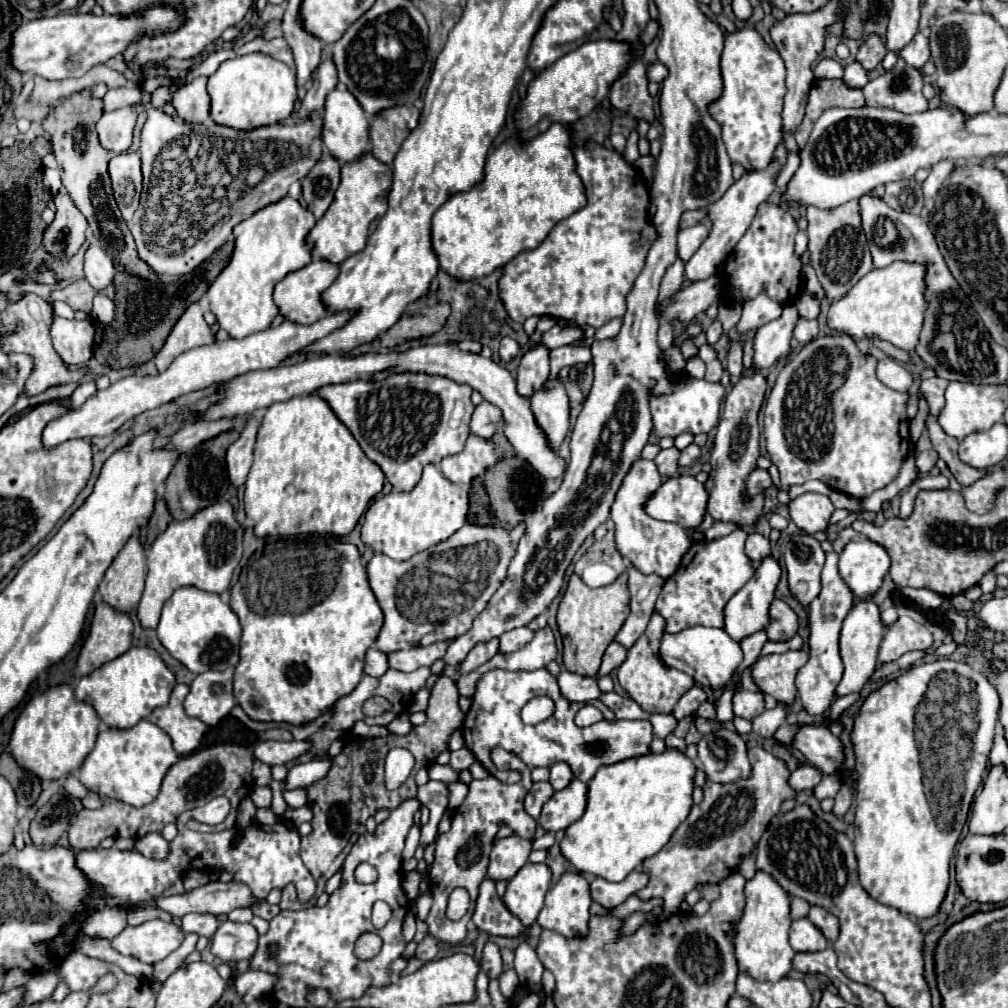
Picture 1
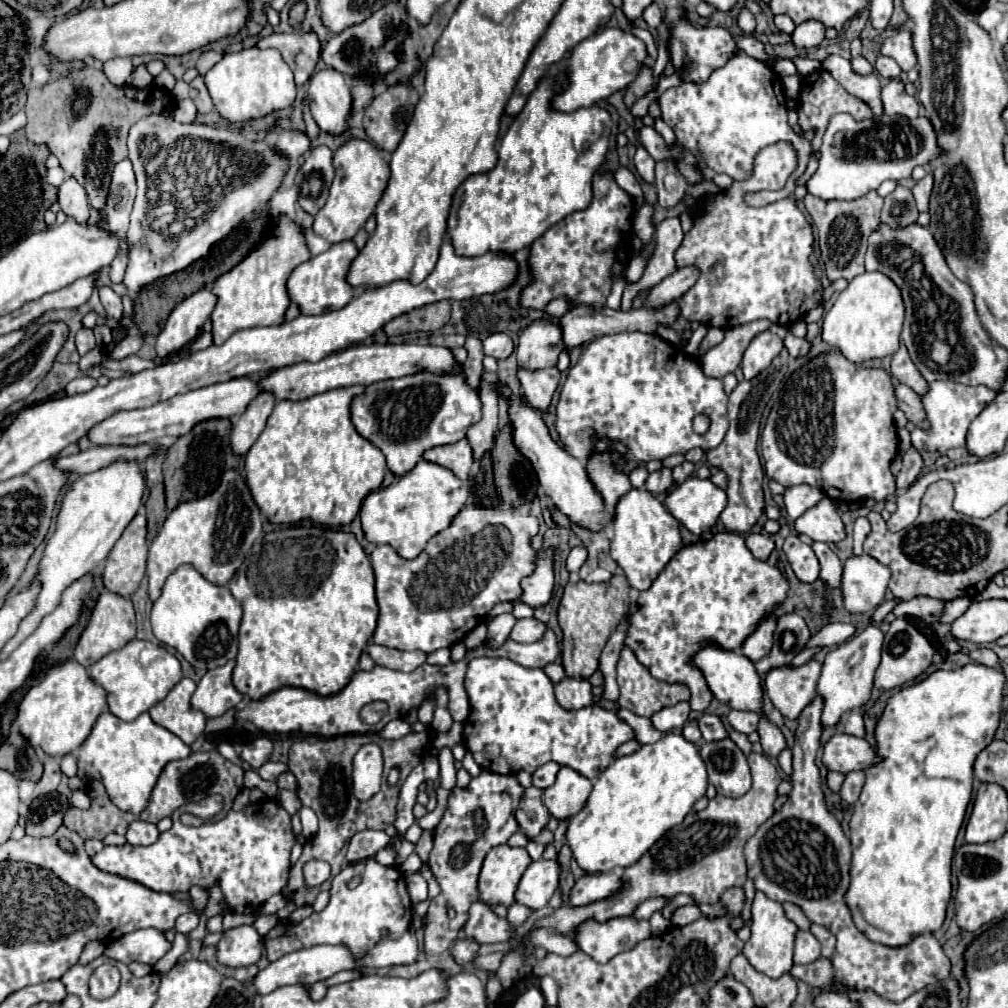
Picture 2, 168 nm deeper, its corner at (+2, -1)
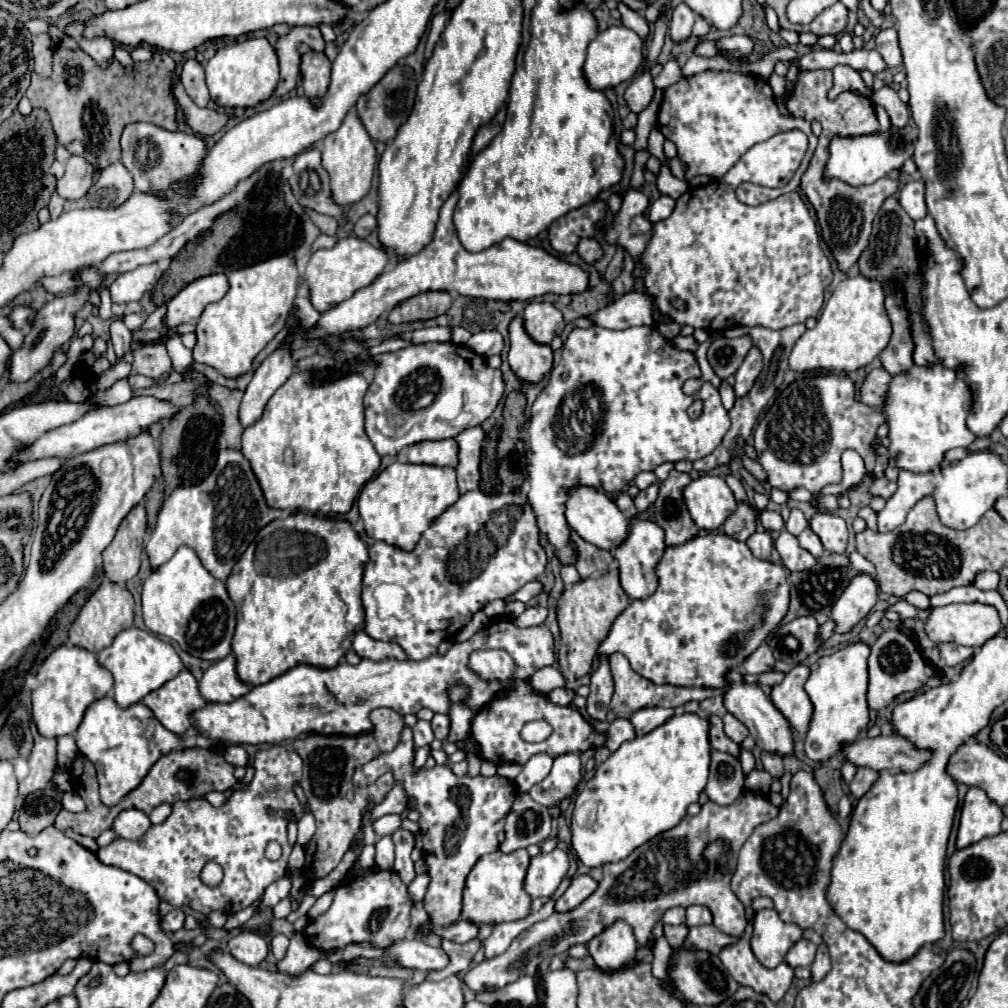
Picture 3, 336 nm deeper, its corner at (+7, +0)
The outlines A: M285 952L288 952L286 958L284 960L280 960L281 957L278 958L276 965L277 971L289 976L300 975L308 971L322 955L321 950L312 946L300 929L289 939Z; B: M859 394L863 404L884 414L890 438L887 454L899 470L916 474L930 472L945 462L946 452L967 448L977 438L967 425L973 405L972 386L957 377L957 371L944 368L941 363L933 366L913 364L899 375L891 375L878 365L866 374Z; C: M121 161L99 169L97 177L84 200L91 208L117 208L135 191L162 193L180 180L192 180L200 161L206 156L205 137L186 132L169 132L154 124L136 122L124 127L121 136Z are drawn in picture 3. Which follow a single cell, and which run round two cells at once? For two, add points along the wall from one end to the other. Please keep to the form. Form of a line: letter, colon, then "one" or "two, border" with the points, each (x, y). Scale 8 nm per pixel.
A: one
B: two, border (892, 375), (885, 391), (883, 402), (878, 409)
C: two, border (121, 161), (131, 175), (135, 190)

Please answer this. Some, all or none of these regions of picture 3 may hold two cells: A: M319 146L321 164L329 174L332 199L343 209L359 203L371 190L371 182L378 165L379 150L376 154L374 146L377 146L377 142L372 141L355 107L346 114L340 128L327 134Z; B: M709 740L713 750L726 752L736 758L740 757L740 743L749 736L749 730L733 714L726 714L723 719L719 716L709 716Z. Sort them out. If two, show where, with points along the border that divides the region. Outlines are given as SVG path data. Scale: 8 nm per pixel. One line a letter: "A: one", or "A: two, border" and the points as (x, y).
A: one
B: two, border (723, 719), (724, 733), (739, 745)

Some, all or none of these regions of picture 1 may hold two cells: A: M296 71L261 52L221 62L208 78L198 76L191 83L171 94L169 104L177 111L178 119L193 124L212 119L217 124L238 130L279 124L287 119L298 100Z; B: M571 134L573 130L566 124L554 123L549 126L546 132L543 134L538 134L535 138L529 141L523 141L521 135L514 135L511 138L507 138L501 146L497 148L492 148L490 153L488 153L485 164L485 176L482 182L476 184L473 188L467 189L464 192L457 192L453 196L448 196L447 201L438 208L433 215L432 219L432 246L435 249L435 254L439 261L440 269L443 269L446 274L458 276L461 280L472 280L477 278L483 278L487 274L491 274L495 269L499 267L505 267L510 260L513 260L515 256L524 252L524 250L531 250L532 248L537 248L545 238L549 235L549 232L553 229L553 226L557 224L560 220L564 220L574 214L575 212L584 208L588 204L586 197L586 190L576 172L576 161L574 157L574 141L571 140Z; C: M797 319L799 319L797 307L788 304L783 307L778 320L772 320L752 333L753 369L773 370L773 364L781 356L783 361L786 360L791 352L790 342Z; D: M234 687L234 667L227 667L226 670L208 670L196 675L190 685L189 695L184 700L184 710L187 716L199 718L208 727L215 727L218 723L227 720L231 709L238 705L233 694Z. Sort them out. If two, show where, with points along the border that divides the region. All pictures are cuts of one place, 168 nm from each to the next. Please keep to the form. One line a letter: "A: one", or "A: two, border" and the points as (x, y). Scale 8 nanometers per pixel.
A: two, border (208, 78), (205, 89), (209, 97), (210, 118)
B: one
C: one
D: one

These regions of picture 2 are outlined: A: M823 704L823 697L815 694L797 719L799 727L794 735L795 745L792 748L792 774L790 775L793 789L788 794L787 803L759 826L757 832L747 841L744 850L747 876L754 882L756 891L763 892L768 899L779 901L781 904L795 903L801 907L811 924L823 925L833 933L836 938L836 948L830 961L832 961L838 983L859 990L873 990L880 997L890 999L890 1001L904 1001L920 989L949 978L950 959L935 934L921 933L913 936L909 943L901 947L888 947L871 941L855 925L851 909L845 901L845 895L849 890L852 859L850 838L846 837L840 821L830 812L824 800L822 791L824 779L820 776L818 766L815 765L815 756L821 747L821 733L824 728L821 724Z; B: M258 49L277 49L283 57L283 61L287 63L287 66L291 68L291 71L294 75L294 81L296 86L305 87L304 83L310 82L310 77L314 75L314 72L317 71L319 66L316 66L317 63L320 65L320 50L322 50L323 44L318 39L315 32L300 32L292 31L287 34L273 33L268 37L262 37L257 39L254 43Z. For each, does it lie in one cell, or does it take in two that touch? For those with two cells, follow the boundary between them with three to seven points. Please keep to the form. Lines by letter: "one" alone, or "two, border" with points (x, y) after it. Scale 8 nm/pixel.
A: one
B: one

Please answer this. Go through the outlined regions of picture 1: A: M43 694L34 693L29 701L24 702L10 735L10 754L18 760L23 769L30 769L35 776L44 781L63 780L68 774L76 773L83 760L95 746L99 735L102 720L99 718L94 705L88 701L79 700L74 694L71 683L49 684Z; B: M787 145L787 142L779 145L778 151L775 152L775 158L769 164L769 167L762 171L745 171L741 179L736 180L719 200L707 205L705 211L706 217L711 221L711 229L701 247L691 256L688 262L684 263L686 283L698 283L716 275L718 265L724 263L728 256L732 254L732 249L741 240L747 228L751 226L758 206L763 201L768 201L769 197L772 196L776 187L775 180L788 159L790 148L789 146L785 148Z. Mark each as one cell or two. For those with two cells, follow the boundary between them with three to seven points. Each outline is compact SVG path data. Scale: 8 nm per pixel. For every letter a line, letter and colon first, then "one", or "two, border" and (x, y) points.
A: one
B: one

